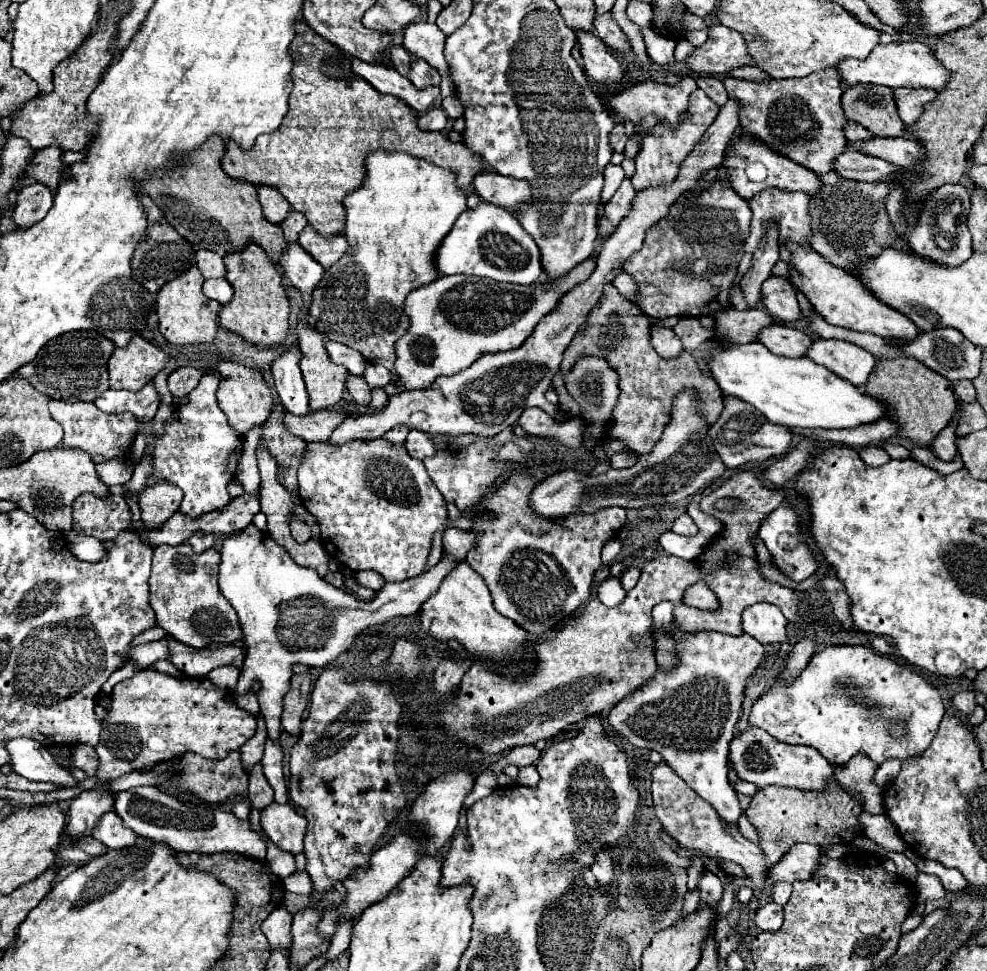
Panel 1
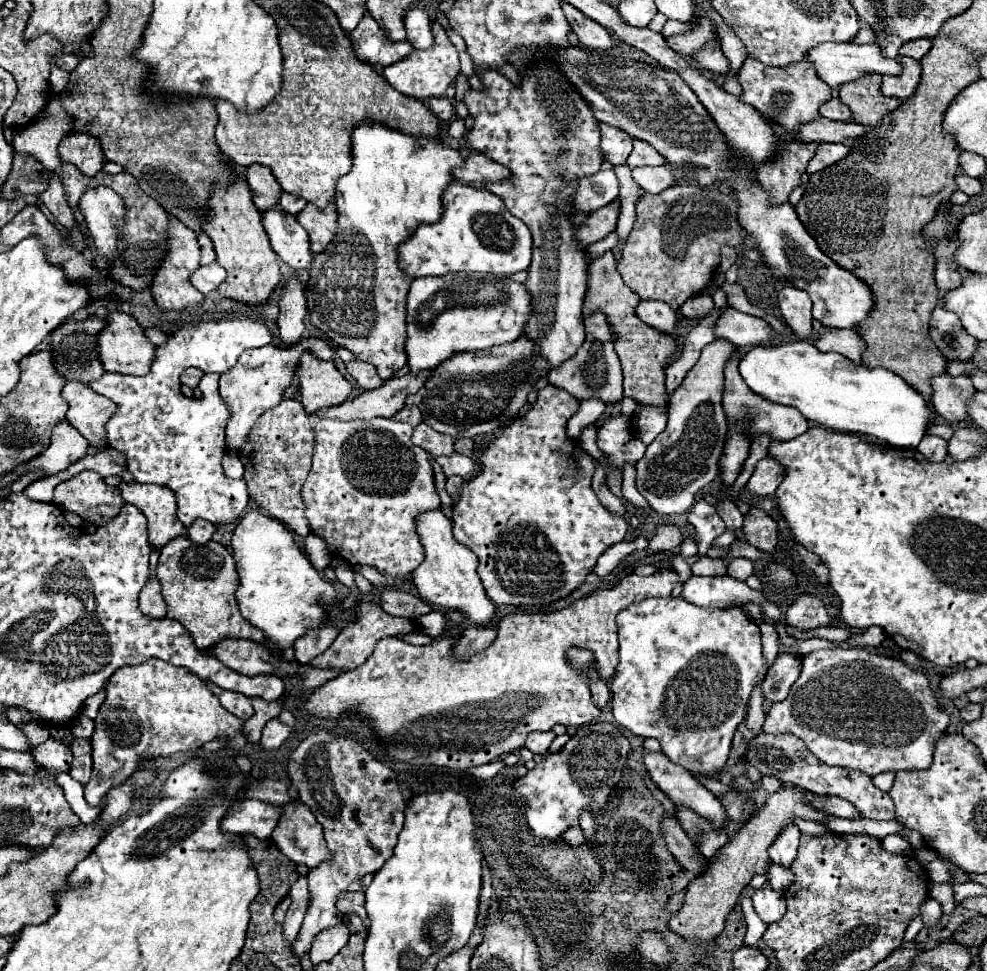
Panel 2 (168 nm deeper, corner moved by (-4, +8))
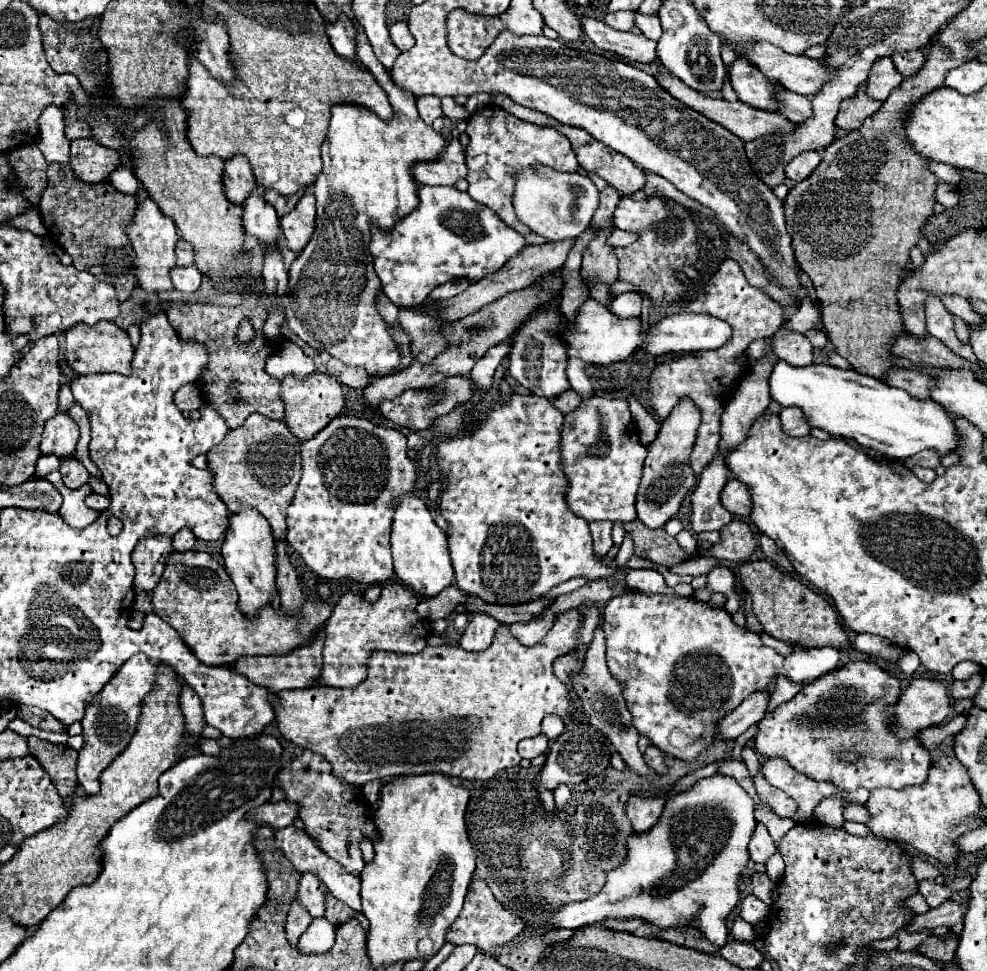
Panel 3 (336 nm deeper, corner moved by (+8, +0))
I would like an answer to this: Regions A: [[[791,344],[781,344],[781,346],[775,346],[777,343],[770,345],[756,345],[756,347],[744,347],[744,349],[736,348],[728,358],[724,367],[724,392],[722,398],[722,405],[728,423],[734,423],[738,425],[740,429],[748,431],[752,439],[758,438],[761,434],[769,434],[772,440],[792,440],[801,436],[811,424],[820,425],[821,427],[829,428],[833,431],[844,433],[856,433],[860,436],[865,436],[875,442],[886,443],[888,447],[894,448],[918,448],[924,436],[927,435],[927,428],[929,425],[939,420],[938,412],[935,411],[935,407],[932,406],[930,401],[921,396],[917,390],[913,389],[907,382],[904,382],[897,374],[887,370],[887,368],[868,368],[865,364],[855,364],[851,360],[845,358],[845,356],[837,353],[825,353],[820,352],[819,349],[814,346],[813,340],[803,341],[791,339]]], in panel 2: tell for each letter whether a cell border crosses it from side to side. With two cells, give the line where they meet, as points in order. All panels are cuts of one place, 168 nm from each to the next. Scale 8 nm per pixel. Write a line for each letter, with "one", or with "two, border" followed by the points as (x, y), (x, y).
A: two, border (749, 348), (737, 367), (746, 386), (771, 402), (795, 407), (811, 423)

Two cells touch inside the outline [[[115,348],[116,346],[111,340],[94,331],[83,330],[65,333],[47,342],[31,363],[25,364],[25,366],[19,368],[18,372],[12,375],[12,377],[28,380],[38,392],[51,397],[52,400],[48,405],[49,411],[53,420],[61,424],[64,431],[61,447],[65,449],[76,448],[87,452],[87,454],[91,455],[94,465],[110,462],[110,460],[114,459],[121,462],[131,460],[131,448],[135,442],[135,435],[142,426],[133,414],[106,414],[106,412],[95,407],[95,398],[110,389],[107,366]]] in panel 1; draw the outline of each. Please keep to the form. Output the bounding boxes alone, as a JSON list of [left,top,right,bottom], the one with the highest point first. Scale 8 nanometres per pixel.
[[12,331,116,403],[48,399,142,465]]

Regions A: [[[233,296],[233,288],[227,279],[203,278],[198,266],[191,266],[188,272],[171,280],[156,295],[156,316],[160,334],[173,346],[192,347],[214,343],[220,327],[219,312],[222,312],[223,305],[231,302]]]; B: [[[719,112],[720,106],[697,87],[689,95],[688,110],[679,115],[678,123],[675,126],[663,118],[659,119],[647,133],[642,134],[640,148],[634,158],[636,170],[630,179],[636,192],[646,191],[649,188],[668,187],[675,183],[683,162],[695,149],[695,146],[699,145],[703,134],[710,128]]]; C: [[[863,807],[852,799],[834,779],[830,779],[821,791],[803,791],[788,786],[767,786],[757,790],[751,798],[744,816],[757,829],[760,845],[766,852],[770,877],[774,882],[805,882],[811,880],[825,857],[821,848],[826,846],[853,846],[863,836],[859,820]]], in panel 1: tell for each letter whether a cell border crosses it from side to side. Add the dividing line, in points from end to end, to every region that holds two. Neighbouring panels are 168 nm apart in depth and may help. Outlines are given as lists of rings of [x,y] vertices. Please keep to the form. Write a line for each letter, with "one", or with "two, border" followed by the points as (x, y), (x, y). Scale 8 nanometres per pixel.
A: two, border (205, 278), (202, 283), (202, 291), (222, 305)
B: one
C: two, border (821, 847), (815, 843), (797, 843), (785, 855), (770, 865)

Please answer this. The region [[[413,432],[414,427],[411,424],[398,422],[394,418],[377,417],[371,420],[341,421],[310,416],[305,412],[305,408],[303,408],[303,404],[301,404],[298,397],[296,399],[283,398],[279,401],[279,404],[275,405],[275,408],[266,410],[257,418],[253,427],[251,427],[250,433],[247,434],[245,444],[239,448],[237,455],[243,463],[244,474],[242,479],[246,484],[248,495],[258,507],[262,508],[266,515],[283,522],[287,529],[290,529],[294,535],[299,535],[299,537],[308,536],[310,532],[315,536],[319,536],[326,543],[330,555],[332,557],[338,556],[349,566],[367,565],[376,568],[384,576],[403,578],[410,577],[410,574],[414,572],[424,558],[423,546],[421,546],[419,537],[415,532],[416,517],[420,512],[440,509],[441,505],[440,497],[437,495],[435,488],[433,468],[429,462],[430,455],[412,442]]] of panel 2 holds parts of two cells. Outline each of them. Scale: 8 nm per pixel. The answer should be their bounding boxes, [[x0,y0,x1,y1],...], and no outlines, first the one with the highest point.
[[237,398,314,537],[301,416,441,578]]

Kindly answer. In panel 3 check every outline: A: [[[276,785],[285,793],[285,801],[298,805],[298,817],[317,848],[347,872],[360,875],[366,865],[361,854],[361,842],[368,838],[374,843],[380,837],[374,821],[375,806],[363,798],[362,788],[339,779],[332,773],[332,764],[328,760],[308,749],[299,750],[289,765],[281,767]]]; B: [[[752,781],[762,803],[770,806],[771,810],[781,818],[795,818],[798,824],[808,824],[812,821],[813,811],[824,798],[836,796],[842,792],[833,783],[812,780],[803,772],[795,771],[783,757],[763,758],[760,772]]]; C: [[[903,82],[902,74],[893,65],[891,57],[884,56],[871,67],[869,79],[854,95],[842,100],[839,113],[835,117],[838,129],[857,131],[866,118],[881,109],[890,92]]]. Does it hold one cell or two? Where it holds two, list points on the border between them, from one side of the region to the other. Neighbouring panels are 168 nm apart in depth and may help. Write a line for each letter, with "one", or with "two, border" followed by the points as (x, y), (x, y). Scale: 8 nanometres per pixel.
A: one
B: two, border (760, 772), (772, 785), (782, 789), (795, 802), (797, 806), (795, 817)
C: two, border (865, 84), (865, 92), (882, 102)

